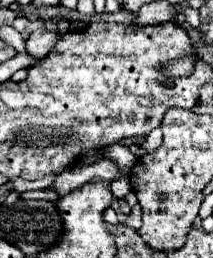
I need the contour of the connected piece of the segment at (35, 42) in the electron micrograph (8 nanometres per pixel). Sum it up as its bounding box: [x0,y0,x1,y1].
[25,30,57,58]

